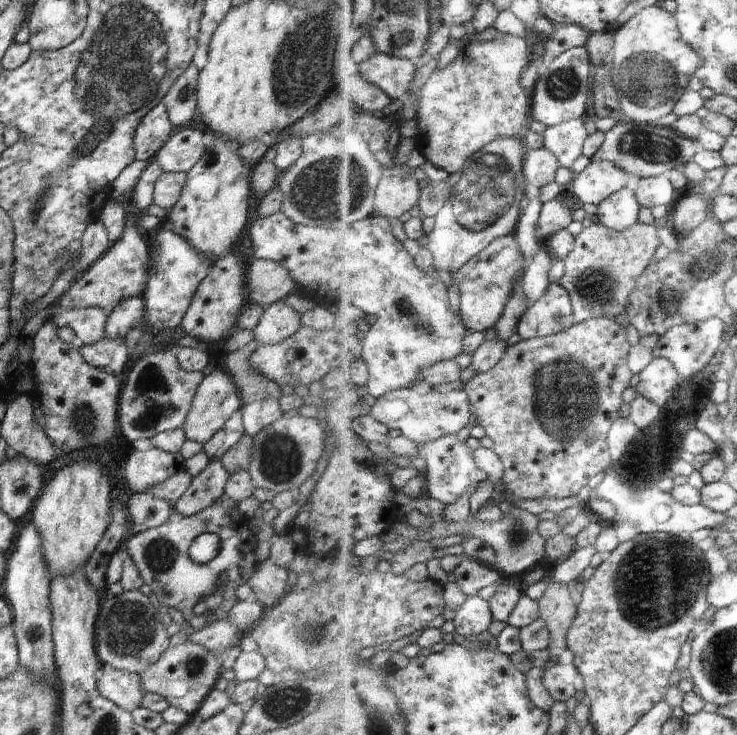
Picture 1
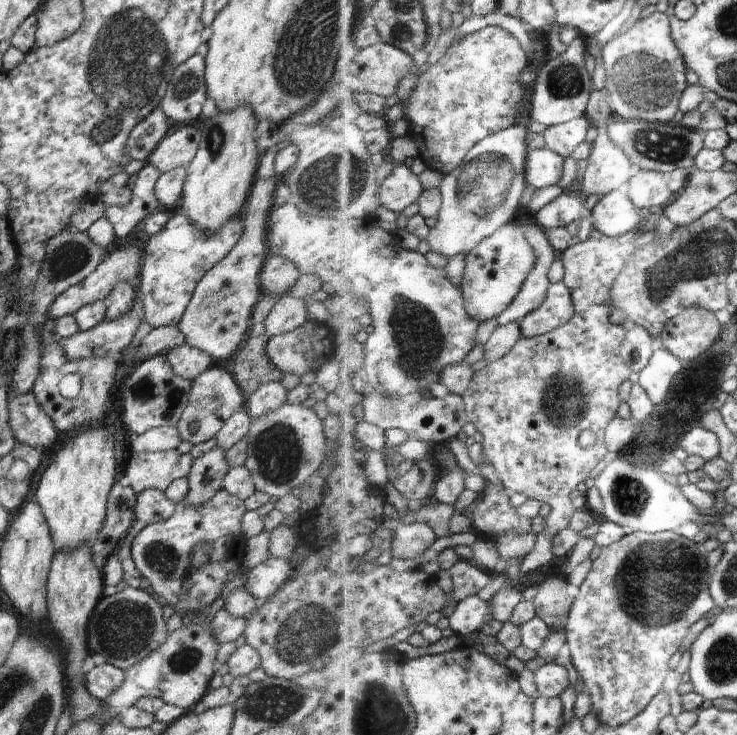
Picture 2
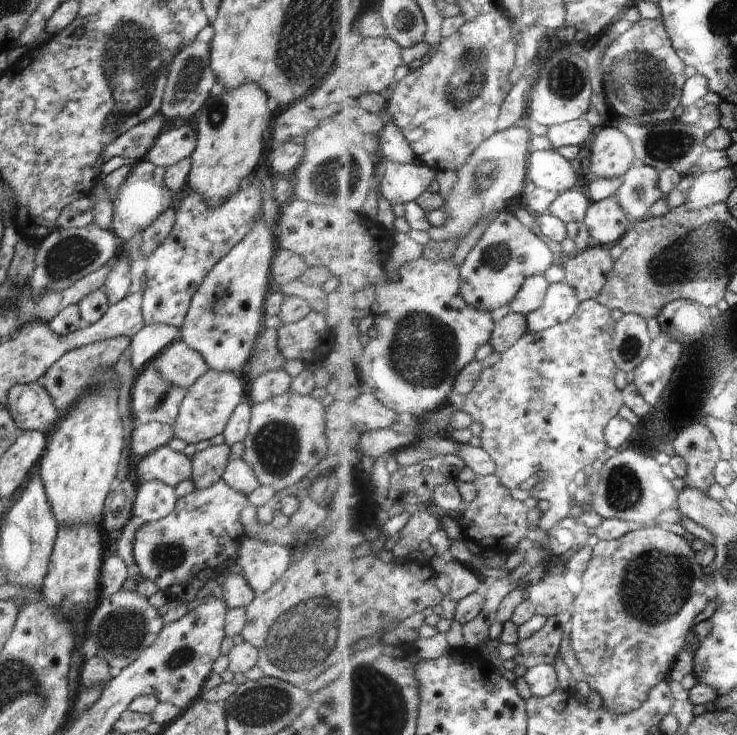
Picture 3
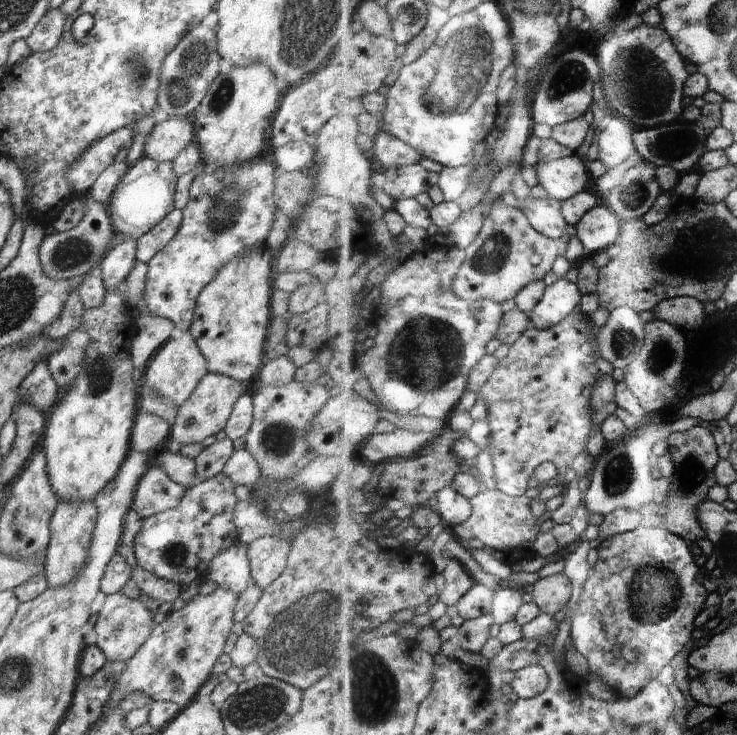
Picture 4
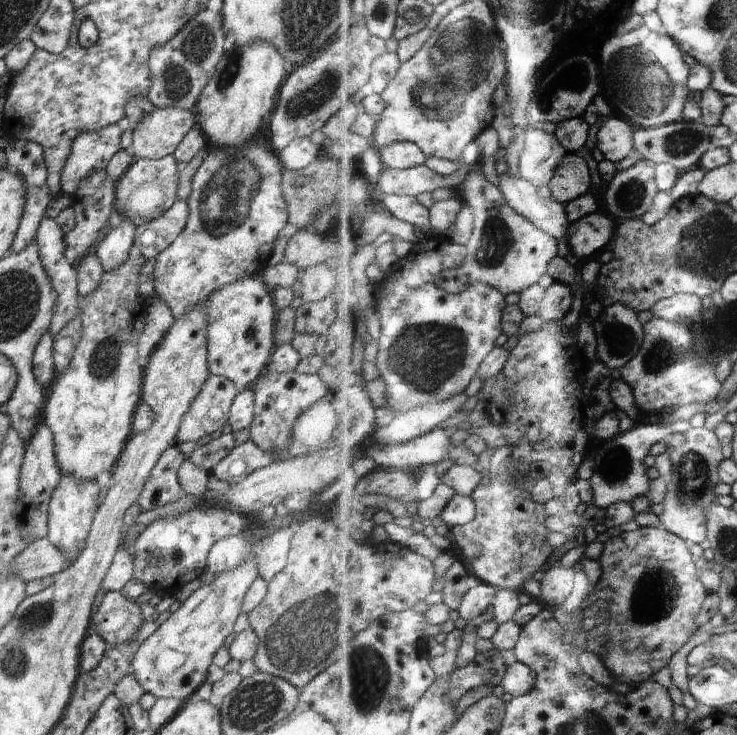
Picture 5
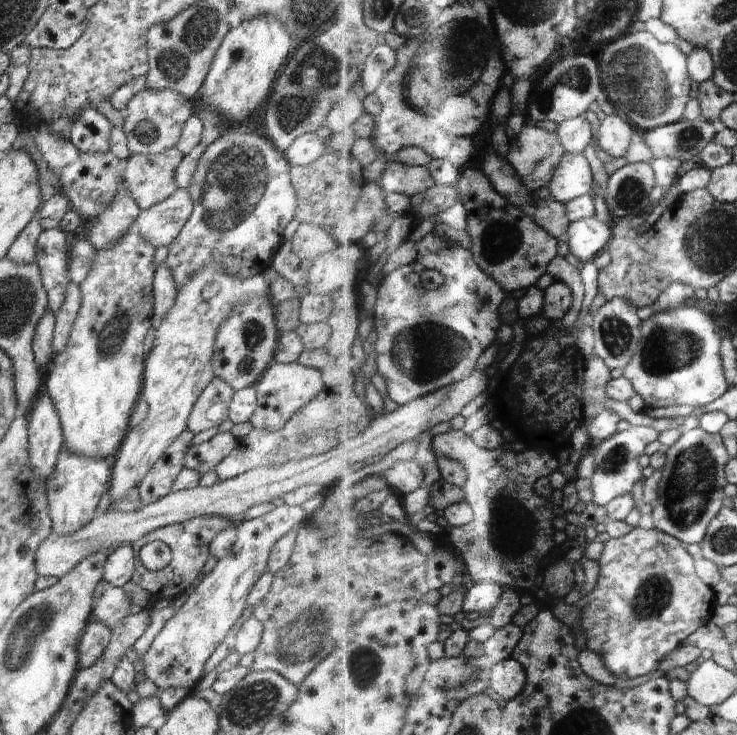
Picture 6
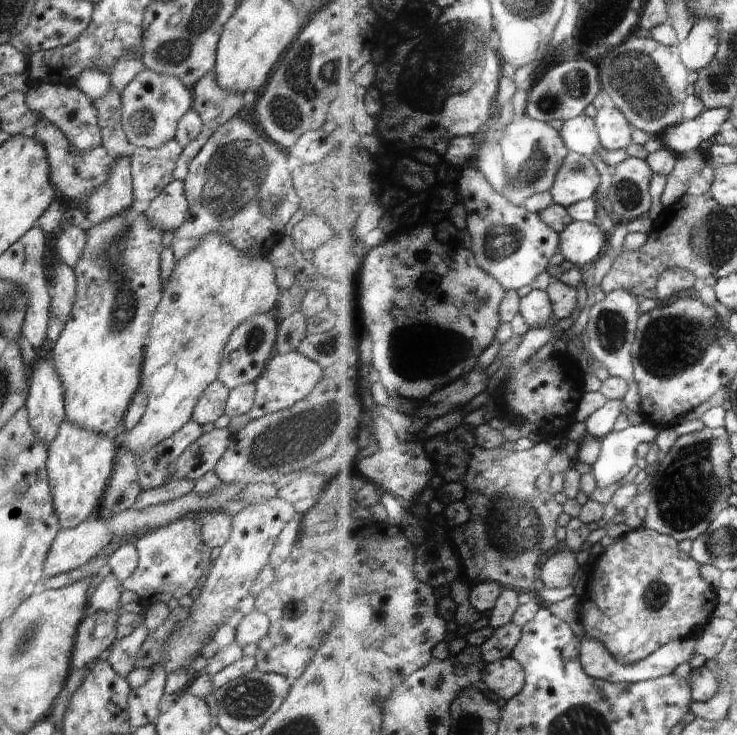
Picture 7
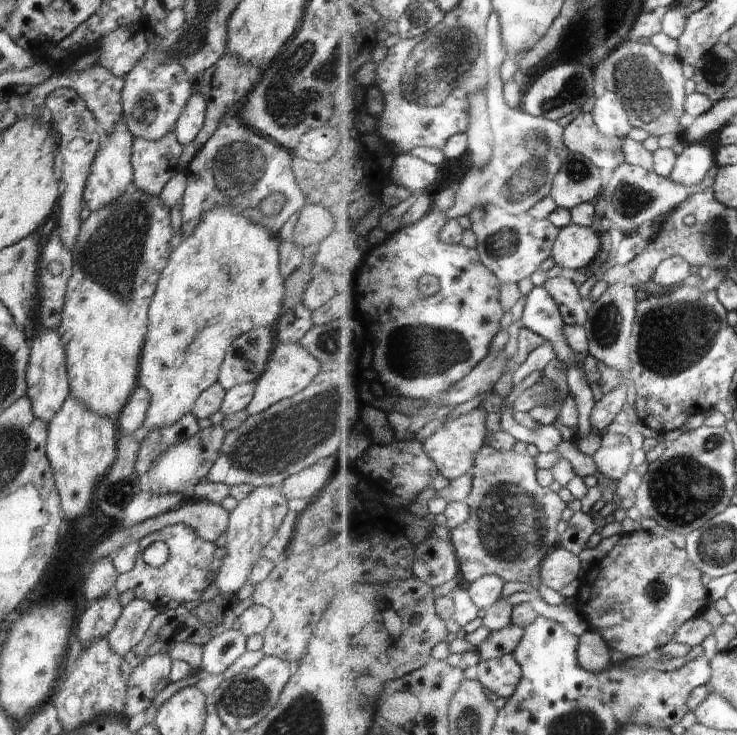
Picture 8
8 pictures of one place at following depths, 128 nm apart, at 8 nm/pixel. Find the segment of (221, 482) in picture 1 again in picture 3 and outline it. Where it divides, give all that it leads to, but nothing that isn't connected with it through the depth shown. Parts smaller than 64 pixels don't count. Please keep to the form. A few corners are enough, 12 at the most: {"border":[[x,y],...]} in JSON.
{"border":[[207,446],[191,456],[190,480],[204,490],[221,479],[230,446]]}

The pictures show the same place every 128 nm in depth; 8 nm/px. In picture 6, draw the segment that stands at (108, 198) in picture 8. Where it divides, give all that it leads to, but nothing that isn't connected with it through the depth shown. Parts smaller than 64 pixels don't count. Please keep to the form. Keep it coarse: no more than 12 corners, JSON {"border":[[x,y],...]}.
{"border":[[120,183],[109,207],[88,223],[86,239],[112,248],[140,213]]}

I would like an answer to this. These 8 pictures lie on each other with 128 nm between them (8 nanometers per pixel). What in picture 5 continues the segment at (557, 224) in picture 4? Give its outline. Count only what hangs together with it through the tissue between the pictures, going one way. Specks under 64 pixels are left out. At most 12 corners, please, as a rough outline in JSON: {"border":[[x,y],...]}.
{"border":[[518,176],[502,178],[516,210],[550,236],[568,234],[566,206],[542,200],[538,186]]}

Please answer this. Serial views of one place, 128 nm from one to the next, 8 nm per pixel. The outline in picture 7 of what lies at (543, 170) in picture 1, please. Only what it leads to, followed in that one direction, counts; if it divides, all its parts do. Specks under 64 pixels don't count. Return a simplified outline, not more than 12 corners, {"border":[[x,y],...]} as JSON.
{"border":[[572,152],[552,190],[572,206],[592,198],[602,184],[594,158]]}

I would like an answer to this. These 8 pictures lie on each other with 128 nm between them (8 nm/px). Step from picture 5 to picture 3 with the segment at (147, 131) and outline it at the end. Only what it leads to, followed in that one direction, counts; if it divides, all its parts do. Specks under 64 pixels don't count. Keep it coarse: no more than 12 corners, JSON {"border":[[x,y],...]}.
{"border":[[190,125],[156,137],[146,159],[167,169],[188,158],[197,132]]}

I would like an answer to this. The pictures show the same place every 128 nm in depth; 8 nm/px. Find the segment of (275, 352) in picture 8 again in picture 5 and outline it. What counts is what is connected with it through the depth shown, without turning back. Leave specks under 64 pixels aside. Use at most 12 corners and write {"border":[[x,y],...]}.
{"border":[[264,373],[250,441],[276,462],[299,414],[328,394],[316,375]]}

